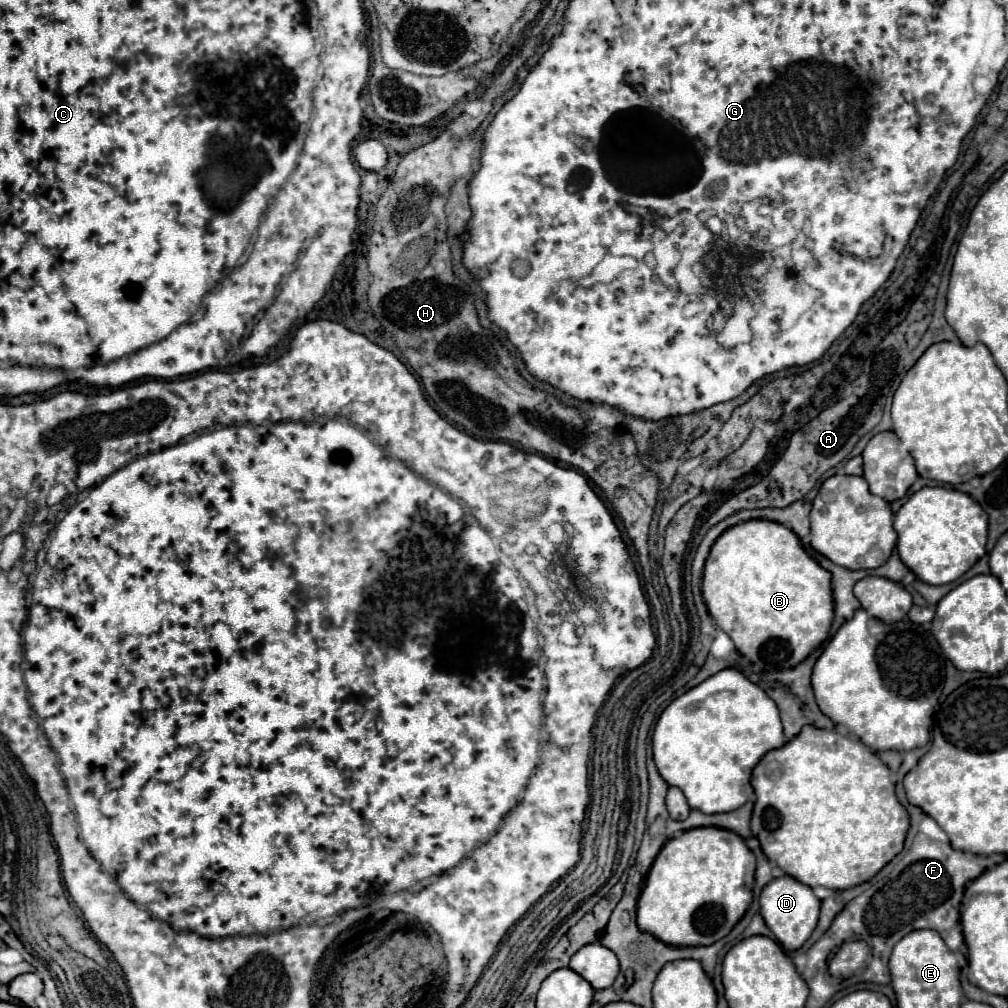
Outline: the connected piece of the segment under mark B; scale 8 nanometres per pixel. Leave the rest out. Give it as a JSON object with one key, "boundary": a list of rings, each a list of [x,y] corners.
{"boundary":[[[750,519],[726,529],[712,545],[704,567],[702,595],[712,619],[730,635],[736,649],[762,671],[778,671],[798,665],[828,639],[834,613],[830,577],[802,549],[792,529],[768,519]]]}

